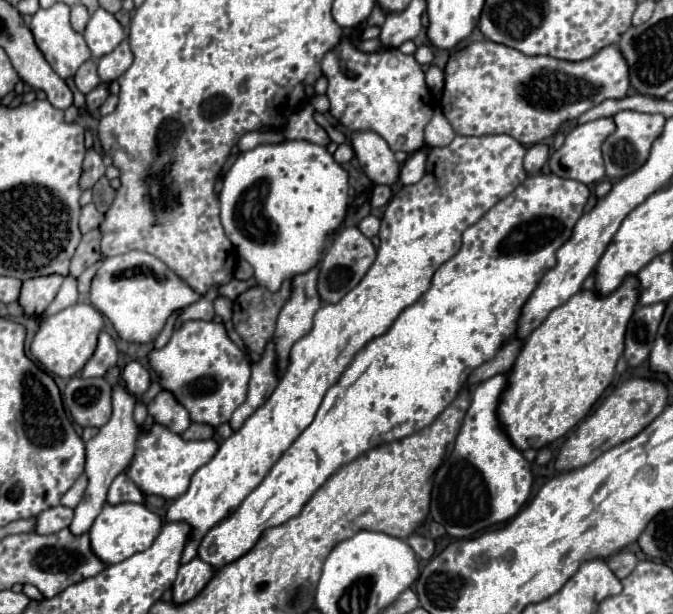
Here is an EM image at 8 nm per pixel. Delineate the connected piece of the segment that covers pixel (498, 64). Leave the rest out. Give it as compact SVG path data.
M483 40L471 42L465 48L453 52L443 72L445 72L445 88L441 96L441 110L443 116L449 120L449 124L453 126L455 134L461 136L507 134L519 140L523 146L533 146L553 136L563 122L577 120L591 106L597 106L609 98L613 100L625 98L631 88L627 62L617 46L607 46L599 50L595 56L581 62L567 62L551 56L525 56L509 46Z

